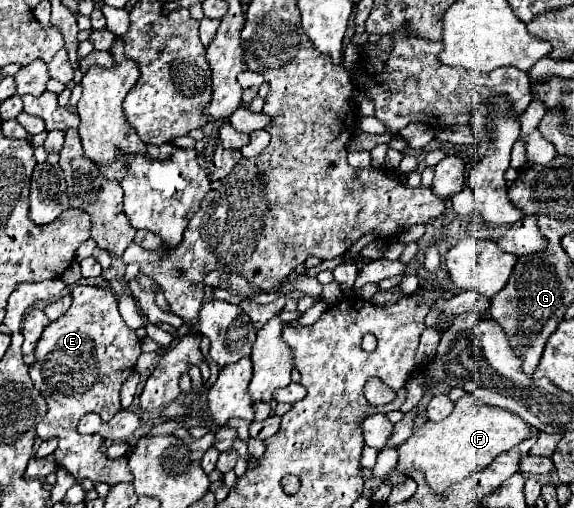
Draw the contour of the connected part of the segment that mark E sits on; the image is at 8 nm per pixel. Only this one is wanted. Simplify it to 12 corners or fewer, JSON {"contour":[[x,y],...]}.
{"contour":[[74,286],[30,376],[48,404],[36,426],[60,438],[76,480],[132,480],[88,412],[108,422],[142,352],[108,288]]}

